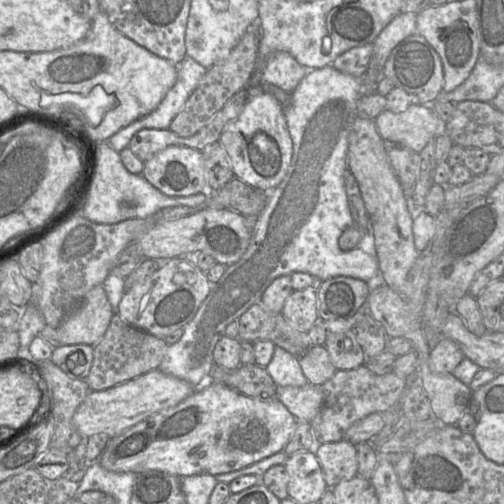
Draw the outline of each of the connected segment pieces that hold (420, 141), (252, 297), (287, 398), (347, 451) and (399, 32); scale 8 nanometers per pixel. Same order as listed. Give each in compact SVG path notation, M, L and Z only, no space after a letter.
M411 104L405 111L384 110L376 119L383 141L421 152L427 143L444 132L444 124L431 105Z
M332 65L309 70L291 93L291 103L284 109L293 155L289 169L282 182L268 193L268 201L263 211L253 220L250 244L242 257L234 264L226 266L220 280L212 284L211 291L194 318L184 327L181 339L168 346L167 353L159 365L159 370L189 382L200 389L211 376L215 366L213 351L218 341L225 335L226 327L239 318L260 299L268 286L278 277L305 272L322 281L337 276L347 276L366 282L381 281L377 255L372 256L361 248L342 251L339 237L354 225L345 189L344 174L348 169L347 153L351 126L357 117L357 101L361 96L362 80L336 70Z
M279 386L276 398L295 416L297 421L312 423L322 409L324 396L321 386Z
M350 441L316 443L313 452L319 460L328 489L358 475L358 449Z
M400 13L374 40L372 58L377 59L381 67L384 68L390 53L398 44L417 33L416 20L416 13Z

